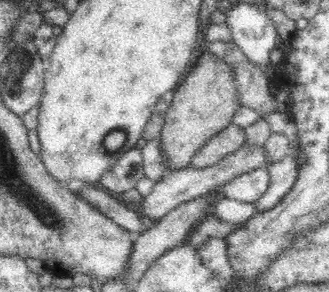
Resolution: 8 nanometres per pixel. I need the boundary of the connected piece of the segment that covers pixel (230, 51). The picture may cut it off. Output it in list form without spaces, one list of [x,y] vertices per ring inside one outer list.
[[[215,41],[207,42],[205,48],[214,58],[230,66],[241,105],[259,112],[260,118],[264,118],[269,111],[278,111],[276,97],[269,92],[271,80],[265,76],[262,68],[248,61],[239,47],[227,48],[225,43],[217,44]]]

